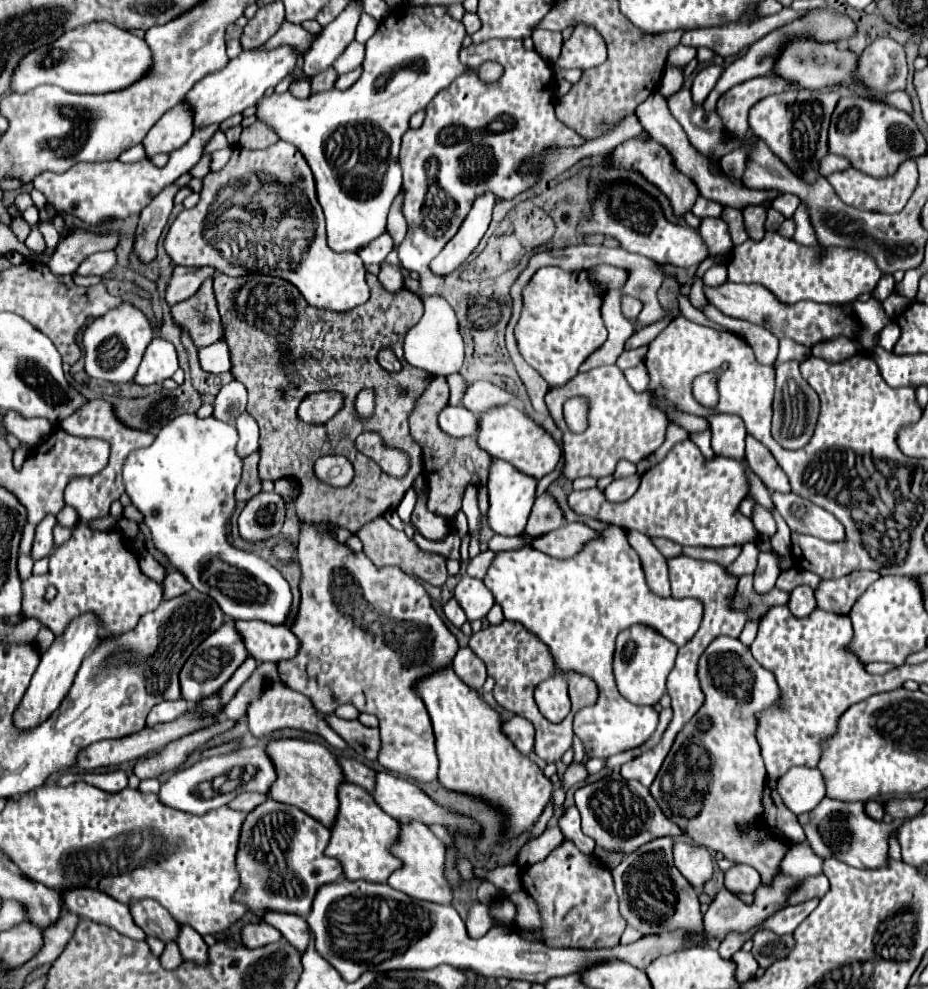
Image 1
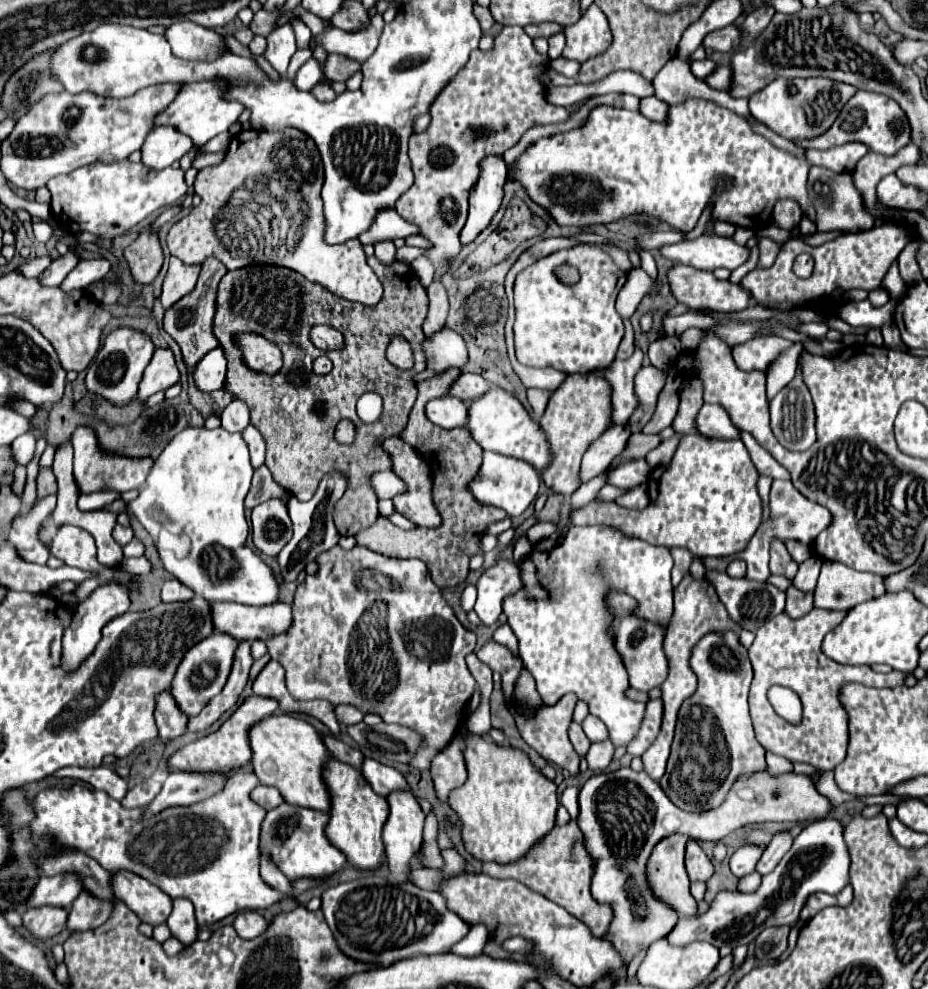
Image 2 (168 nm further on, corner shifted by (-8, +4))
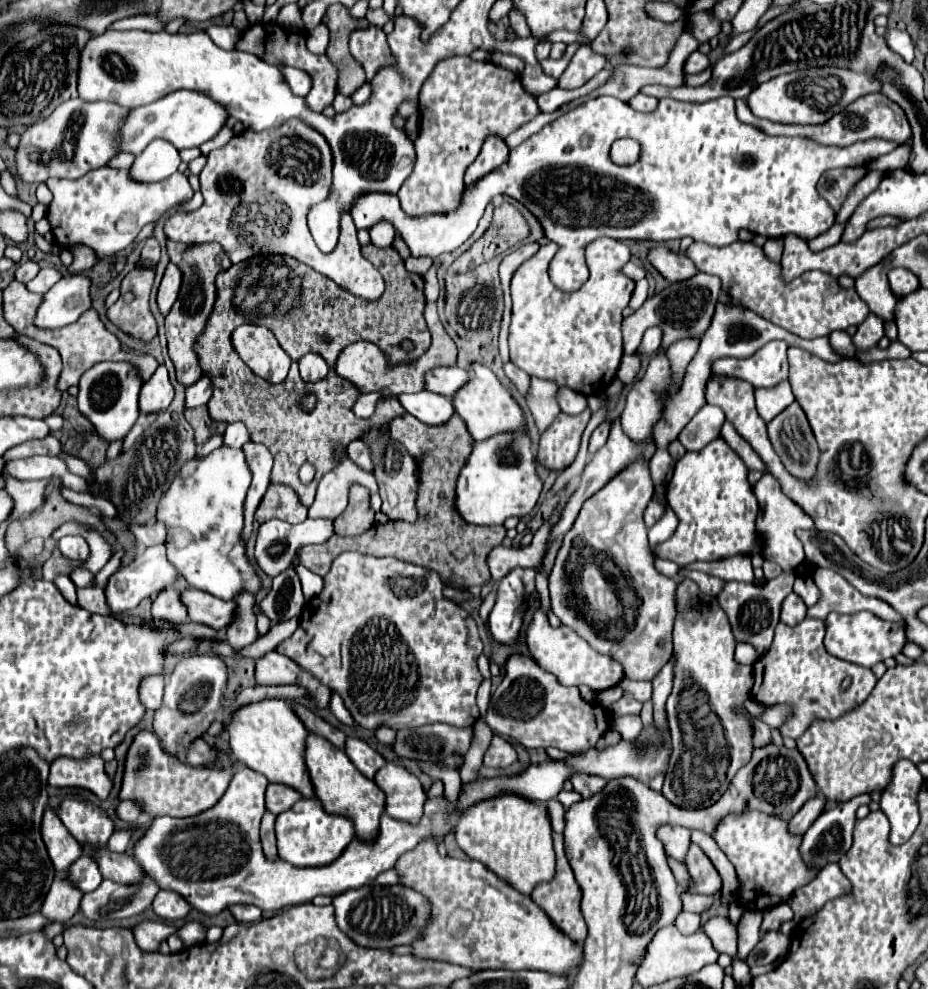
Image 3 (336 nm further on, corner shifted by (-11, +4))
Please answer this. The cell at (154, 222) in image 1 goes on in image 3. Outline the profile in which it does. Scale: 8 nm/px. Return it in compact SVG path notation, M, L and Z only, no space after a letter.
M134 269L120 285L120 299L106 311L106 317L124 333L140 341L156 337L156 321L148 309L148 297L154 283L154 271Z

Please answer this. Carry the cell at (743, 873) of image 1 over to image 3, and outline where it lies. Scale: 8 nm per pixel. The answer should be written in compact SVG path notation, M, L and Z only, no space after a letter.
M820 795L812 797L810 801L806 801L806 803L802 805L802 809L790 819L790 829L792 829L792 833L796 833L796 835L806 833L806 829L824 813L824 807L826 807L826 799L820 797Z

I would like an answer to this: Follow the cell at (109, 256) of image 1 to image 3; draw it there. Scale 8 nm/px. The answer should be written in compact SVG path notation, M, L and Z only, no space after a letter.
M66 273L50 291L44 293L36 311L34 325L40 329L60 329L70 325L90 309L90 279Z

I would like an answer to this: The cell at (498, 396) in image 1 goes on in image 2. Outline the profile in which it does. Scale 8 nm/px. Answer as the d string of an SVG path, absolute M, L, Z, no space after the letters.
M461 373L459 379L453 383L449 393L453 397L465 401L465 403L471 403L477 397L485 395L489 389L491 389L491 383L487 379L483 379L481 375L477 375L477 373Z

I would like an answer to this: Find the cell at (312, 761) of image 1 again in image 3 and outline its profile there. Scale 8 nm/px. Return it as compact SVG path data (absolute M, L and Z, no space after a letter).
M262 699L256 703L248 703L236 707L230 717L224 717L224 729L230 737L230 749L242 765L262 773L264 777L268 777L270 783L290 785L304 797L312 797L314 789L310 785L310 777L302 757L308 731L290 709L292 707L282 699Z

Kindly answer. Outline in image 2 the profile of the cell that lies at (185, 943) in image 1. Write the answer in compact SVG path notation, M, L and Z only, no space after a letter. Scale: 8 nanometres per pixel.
M173 901L173 913L169 915L167 921L173 937L177 937L183 945L191 945L197 941L197 921L195 921L195 911L189 901Z

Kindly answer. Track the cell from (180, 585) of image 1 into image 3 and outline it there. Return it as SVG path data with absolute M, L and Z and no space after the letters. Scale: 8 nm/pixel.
M166 589L152 603L152 619L168 621L174 625L188 623L188 613L184 605L180 605L180 593L176 589Z

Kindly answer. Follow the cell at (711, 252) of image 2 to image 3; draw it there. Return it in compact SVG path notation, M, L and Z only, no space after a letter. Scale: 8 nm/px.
M734 241L724 247L692 243L686 255L698 271L718 275L722 279L722 293L730 293L734 303L752 309L766 321L784 327L802 339L826 337L836 329L846 331L850 325L860 325L868 317L868 307L860 301L856 289L844 289L837 278L822 271L808 271L786 283L780 265L770 261L762 247L754 243Z

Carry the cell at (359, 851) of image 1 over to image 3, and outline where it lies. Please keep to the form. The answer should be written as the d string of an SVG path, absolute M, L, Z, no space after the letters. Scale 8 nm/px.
M310 733L306 737L306 749L304 749L304 763L316 793L316 799L322 801L322 807L326 813L332 815L344 815L354 821L356 837L362 841L374 839L378 833L378 819L384 811L384 793L382 789L364 777L354 763L348 759L348 755L342 749L336 749L332 743L328 743L324 737Z

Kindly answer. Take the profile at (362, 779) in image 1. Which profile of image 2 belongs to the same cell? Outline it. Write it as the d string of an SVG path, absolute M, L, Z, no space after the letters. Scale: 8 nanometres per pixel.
M325 737L323 741L325 741L325 745L327 745L329 753L331 753L331 755L333 755L337 761L347 763L347 765L355 767L357 771L361 771L361 767L363 767L363 759L365 759L361 751L357 751L357 749L349 747L349 745L345 745L343 741L333 739L333 737Z

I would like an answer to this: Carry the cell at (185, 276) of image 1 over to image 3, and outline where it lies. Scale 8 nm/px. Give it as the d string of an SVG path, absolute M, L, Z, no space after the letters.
M168 263L162 283L160 283L160 289L158 289L158 309L162 315L166 315L170 311L170 307L174 305L178 291L180 291L180 281L182 281L180 269L176 269L176 265Z

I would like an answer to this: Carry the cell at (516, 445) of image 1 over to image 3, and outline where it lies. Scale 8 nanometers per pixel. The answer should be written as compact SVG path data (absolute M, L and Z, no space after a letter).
M472 363L472 377L464 387L460 387L454 393L452 405L456 413L464 419L472 439L476 441L488 439L494 433L520 431L524 427L524 415L522 415L520 405L512 399L510 391L498 381L498 377L486 365L480 365L480 363Z

